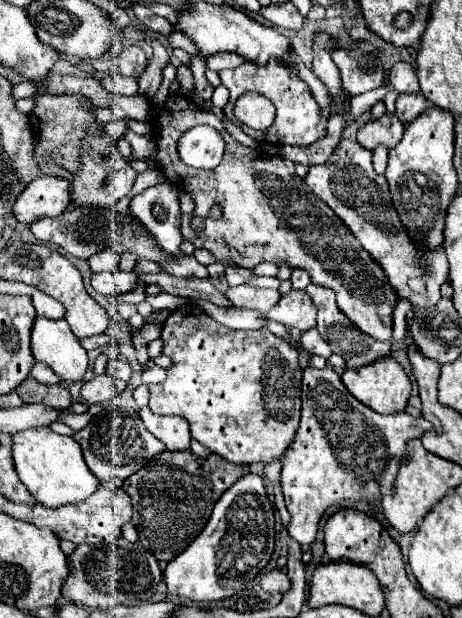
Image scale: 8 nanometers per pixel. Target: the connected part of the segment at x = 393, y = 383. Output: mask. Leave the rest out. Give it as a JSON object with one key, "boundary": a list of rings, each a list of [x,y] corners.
{"boundary":[[[391,356],[379,358],[371,364],[355,368],[355,370],[347,370],[341,376],[341,380],[347,386],[347,390],[357,396],[357,400],[361,400],[363,404],[367,404],[369,408],[373,408],[375,412],[381,412],[381,414],[391,414],[391,412],[397,412],[397,410],[405,410],[407,398],[411,396],[409,378],[403,372],[403,368],[399,366],[399,362]]]}

